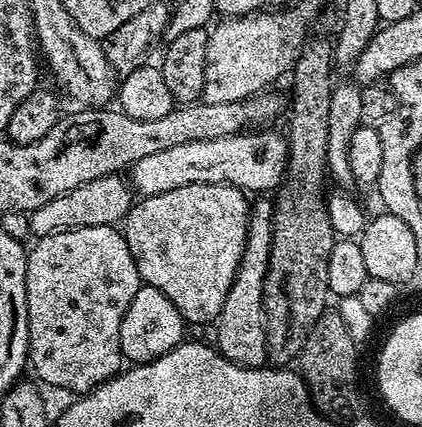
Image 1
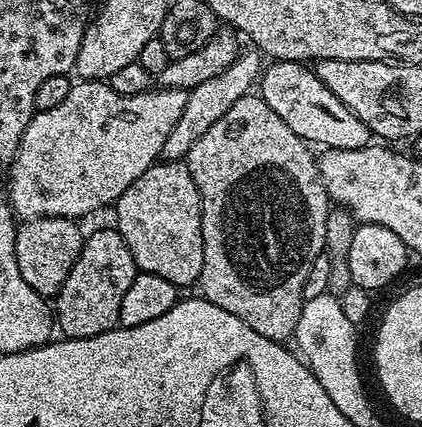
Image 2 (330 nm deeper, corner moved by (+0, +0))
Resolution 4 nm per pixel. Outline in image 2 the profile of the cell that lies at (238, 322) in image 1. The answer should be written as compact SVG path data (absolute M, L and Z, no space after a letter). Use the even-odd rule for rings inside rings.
M249 94L244 96L194 146L187 154L186 163L190 174L194 178L194 186L198 186L200 195L200 213L202 214L202 238L204 239L204 265L200 271L198 288L201 288L203 299L209 300L214 306L222 306L226 314L234 314L243 327L250 330L258 330L262 338L270 338L273 342L284 342L295 333L298 326L299 315L302 314L304 299L304 287L306 286L306 274L310 274L310 266L314 266L314 258L318 258L325 251L324 239L326 238L326 218L330 211L330 201L328 191L324 189L324 183L320 180L320 170L317 157L312 156L313 149L307 140L303 140L258 94Z

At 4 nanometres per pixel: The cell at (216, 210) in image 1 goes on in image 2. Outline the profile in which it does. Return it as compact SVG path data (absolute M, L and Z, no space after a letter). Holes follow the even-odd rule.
M161 159L152 164L142 174L138 174L138 178L130 182L130 186L126 186L124 193L116 199L114 211L116 211L114 227L122 234L140 272L158 274L158 278L166 278L166 282L177 286L195 285L199 281L200 271L204 265L202 214L198 186L194 186L194 178L187 163Z

